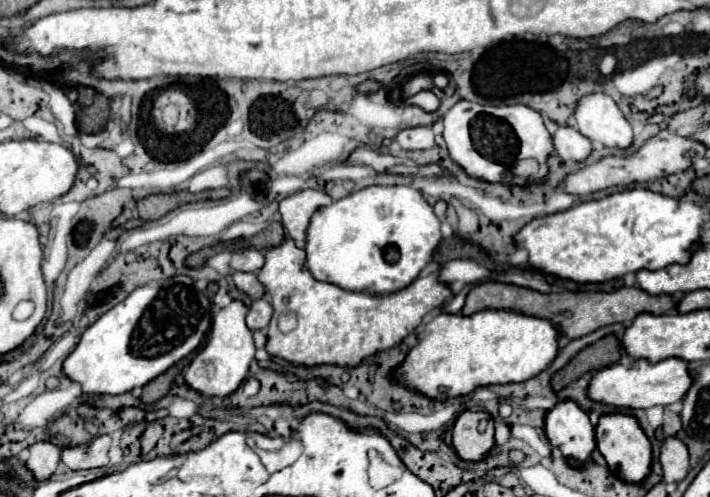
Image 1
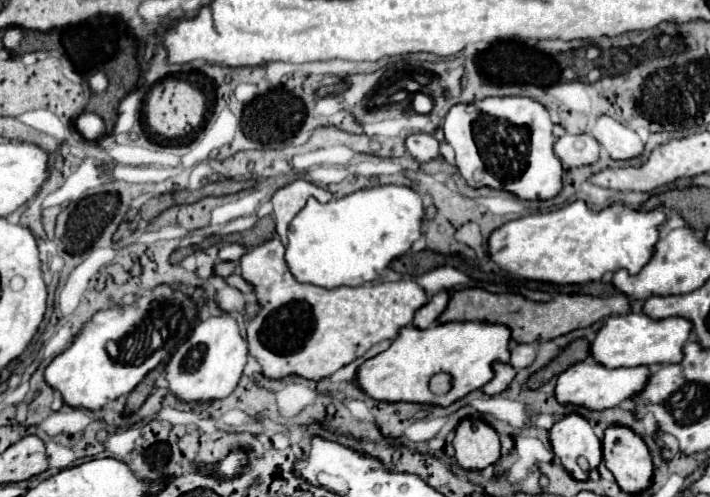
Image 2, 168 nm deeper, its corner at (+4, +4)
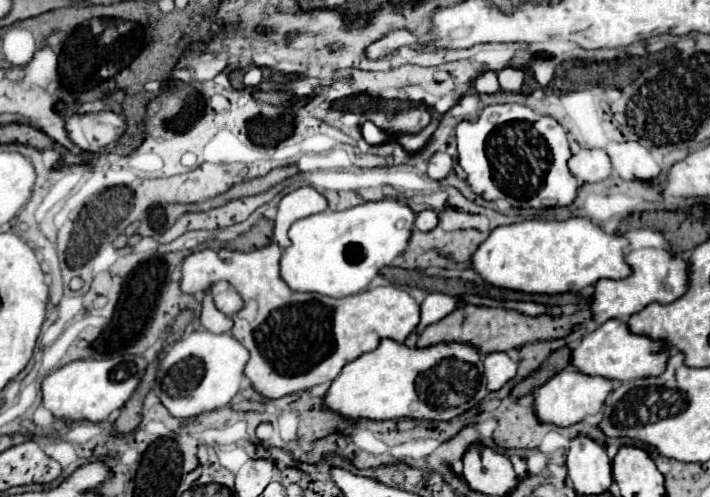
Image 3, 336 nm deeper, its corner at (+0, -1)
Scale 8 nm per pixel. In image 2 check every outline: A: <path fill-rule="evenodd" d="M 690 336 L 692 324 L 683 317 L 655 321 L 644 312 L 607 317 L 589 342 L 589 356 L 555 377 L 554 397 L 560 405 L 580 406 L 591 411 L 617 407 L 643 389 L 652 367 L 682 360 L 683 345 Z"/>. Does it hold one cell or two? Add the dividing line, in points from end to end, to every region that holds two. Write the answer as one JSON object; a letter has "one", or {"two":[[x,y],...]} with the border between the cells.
{"A":{"two":[[589,355],[594,361],[609,367],[647,365],[650,368]]}}

